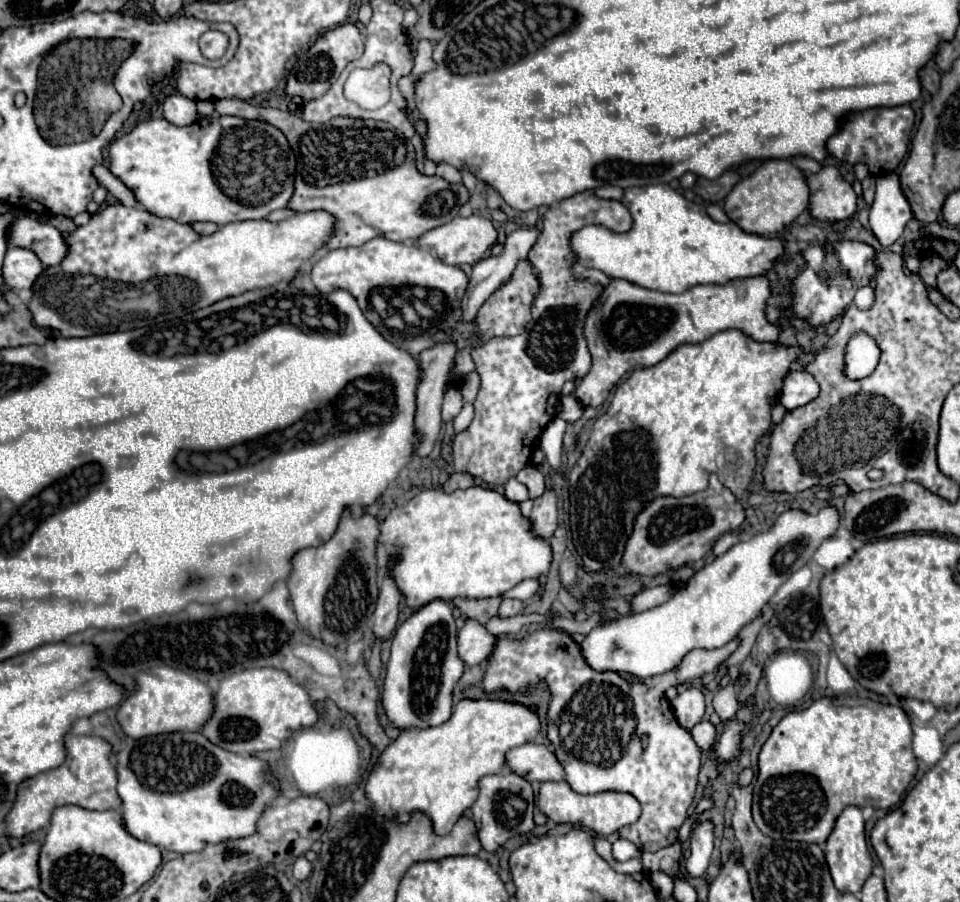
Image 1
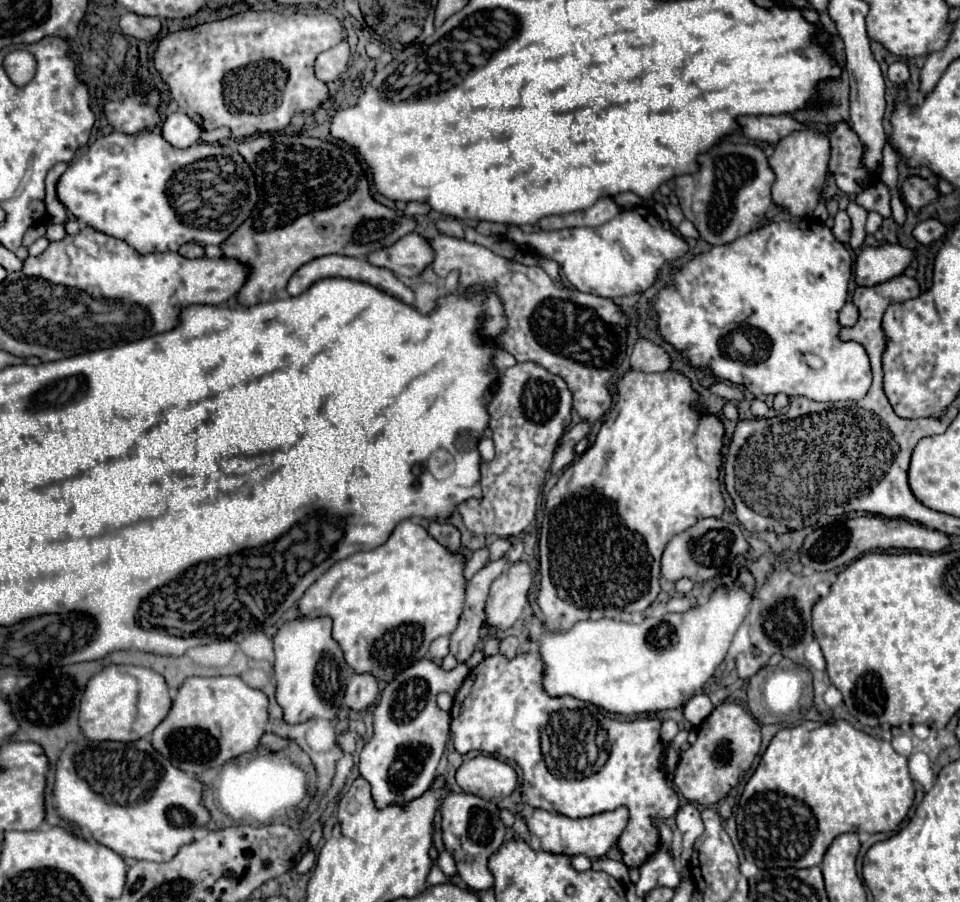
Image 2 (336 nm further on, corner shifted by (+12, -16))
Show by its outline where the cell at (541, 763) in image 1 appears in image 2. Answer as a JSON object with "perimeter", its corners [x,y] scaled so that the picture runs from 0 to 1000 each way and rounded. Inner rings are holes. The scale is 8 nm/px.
{"perimeter":[[[496,838],[475,854],[475,867],[485,880],[521,887],[538,874],[538,856],[513,838]]]}

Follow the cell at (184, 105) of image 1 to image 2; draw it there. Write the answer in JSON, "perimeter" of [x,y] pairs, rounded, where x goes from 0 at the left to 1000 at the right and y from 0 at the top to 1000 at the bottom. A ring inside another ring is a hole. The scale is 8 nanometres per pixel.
{"perimeter":[[[192,124],[175,126],[173,135],[169,137],[169,151],[183,164],[196,164],[208,155],[208,140],[194,129]]]}

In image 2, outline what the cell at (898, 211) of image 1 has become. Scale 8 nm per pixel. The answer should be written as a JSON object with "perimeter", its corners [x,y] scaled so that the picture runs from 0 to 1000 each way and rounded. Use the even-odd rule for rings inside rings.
{"perimeter":[[[919,271],[913,275],[900,275],[892,286],[892,297],[890,297],[892,317],[913,317],[917,313],[927,310],[929,306],[938,306],[940,297],[944,297],[948,288],[950,288],[950,279],[935,271]]]}

